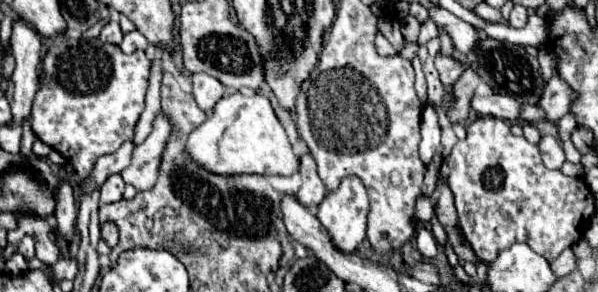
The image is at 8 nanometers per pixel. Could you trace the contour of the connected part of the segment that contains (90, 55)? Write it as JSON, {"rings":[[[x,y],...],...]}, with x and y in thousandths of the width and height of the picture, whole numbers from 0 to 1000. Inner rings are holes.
{"rings":[[[94,130],[70,205],[67,247],[67,308],[60,322],[50,432],[57,459],[90,514],[97,514],[124,575],[124,589],[144,616],[151,610],[154,568],[167,534],[194,521],[204,486],[217,479],[224,459],[224,432],[241,377],[241,329],[247,308],[247,253],[251,205],[237,171],[211,192],[201,158],[167,144],[167,130]]]}

